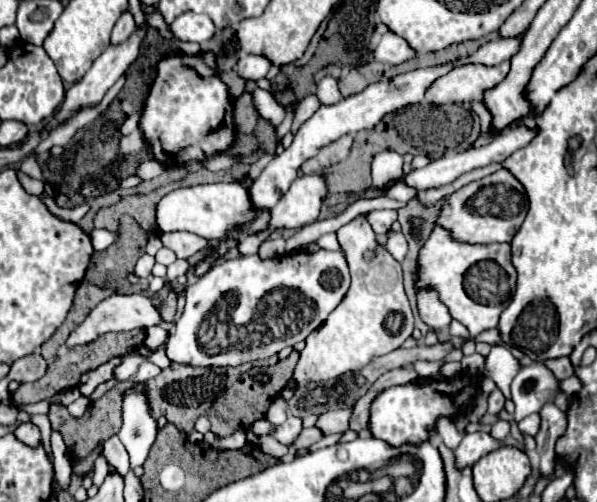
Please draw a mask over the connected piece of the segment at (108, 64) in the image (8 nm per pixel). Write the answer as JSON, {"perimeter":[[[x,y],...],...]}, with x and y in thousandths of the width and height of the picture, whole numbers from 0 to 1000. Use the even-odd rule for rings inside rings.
{"perimeter":[[[246,46],[226,54],[226,66],[219,66],[219,74],[216,74],[213,82],[206,82],[206,90],[183,90],[183,94],[156,122],[156,129],[152,129],[152,137],[142,145],[142,153],[139,153],[136,161],[129,161],[129,165],[109,185],[109,201],[106,201],[102,217],[99,217],[95,229],[82,241],[82,249],[85,249],[89,257],[92,257],[102,241],[116,237],[116,233],[122,229],[122,221],[129,221],[132,213],[152,213],[152,209],[159,209],[159,205],[166,205],[166,201],[173,197],[173,189],[179,185],[179,177],[183,177],[183,173],[219,133],[219,125],[233,114],[233,98],[236,98],[236,86],[240,86],[240,78],[243,78],[243,70],[246,70],[246,58],[250,58]]]}

